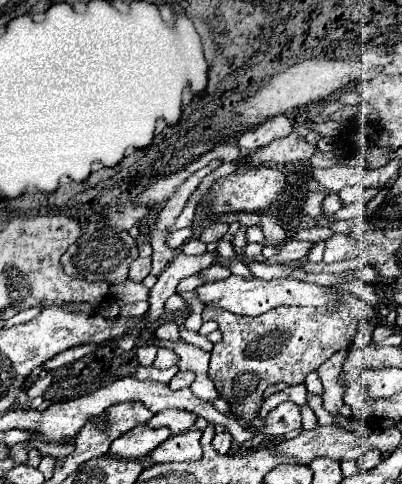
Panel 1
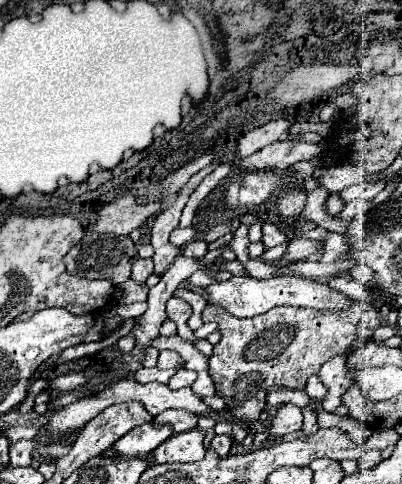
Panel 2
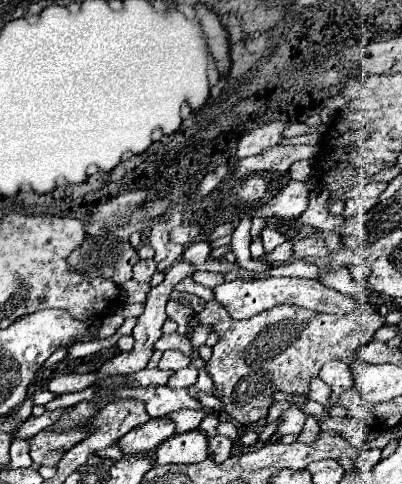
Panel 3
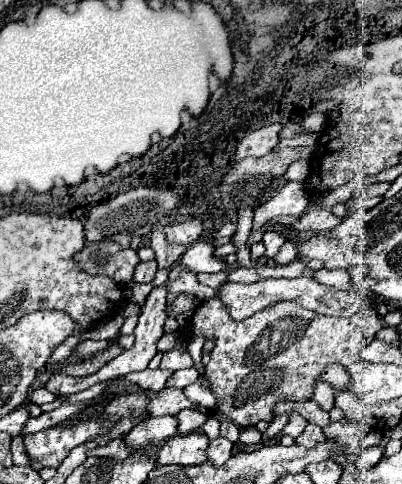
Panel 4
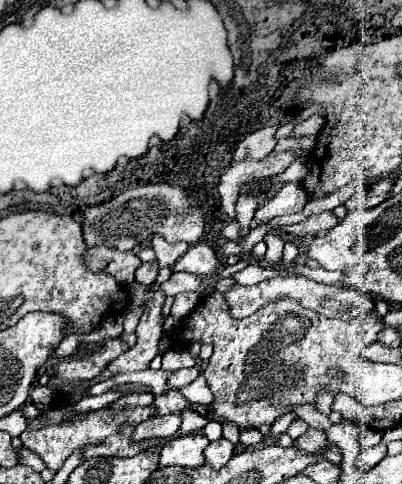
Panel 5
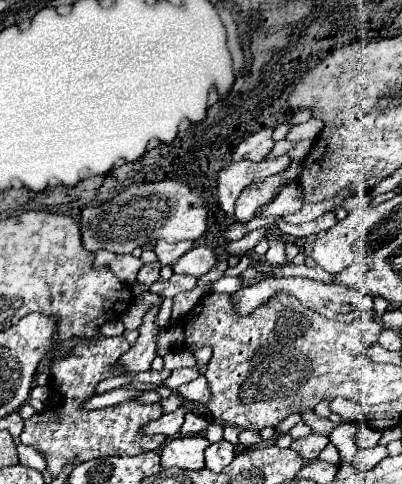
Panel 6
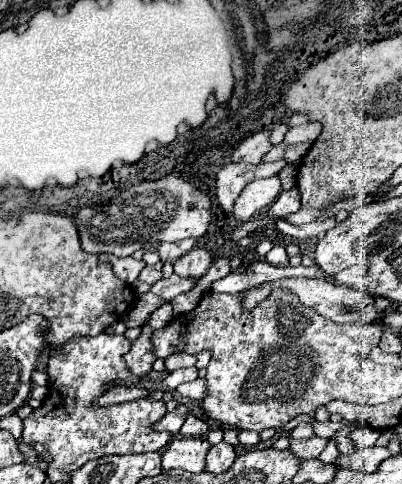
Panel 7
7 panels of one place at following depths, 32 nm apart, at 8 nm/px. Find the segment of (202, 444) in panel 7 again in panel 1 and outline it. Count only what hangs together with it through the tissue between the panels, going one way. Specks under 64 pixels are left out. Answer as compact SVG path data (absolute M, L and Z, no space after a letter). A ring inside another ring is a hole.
M188 430L184 434L176 434L170 436L168 440L164 440L160 446L156 446L150 452L150 458L154 464L162 464L162 462L182 462L182 460L198 460L202 456L202 448L200 448L200 430Z

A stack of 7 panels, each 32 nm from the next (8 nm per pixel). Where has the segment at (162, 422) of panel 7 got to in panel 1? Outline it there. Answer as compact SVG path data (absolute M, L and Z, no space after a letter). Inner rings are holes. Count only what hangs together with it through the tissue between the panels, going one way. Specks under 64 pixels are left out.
M144 424L128 430L124 436L116 438L112 442L112 448L108 450L110 456L126 458L126 460L138 460L146 454L150 454L158 444L162 444L170 436L168 428L144 428Z

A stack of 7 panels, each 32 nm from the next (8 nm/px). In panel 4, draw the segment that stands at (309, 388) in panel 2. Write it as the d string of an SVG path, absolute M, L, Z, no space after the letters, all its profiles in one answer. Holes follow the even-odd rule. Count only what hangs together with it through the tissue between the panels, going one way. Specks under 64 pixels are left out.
M318 380L318 382L314 384L312 400L318 402L322 410L326 410L326 412L332 410L332 406L334 406L334 390L332 390L332 386L326 384L326 382L322 382L322 380Z

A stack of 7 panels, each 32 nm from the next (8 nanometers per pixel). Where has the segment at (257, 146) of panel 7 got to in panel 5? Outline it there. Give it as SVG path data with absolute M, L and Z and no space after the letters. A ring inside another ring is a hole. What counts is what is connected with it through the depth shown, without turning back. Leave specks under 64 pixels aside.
M266 126L260 128L252 134L246 136L246 140L242 140L234 152L234 160L244 160L244 158L254 158L254 160L262 160L264 156L268 156L272 152L272 148L276 146L276 130L278 126Z

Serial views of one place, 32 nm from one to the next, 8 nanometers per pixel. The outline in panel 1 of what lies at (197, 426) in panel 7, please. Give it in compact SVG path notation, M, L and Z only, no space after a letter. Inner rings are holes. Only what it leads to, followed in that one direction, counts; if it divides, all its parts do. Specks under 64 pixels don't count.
M164 410L164 412L154 414L146 422L146 426L148 428L162 428L162 426L166 426L172 434L180 434L180 432L190 430L194 426L194 420L196 420L194 412L188 412L188 410Z

